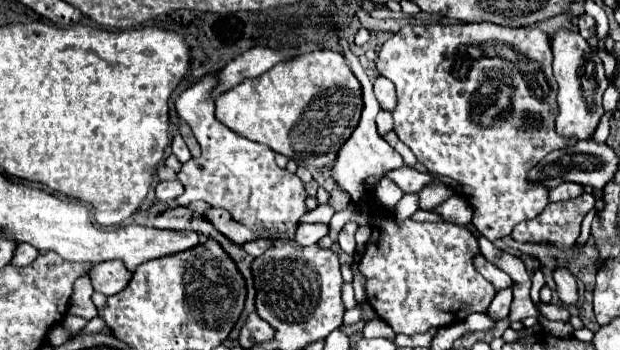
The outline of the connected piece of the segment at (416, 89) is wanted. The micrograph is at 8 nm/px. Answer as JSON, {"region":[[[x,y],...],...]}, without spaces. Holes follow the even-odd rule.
{"region":[[[495,23],[405,25],[389,41],[385,41],[379,51],[377,71],[387,77],[397,91],[397,107],[393,111],[395,133],[433,175],[449,177],[461,185],[463,197],[467,197],[475,211],[473,225],[489,241],[507,237],[517,223],[529,221],[545,209],[549,203],[549,189],[529,183],[529,169],[533,169],[533,165],[551,151],[573,145],[555,133],[557,81],[553,77],[551,63],[553,55],[549,37],[541,29],[511,29]],[[493,75],[509,75],[513,79],[511,107],[501,111],[491,127],[483,127],[473,119],[473,97]]]}

